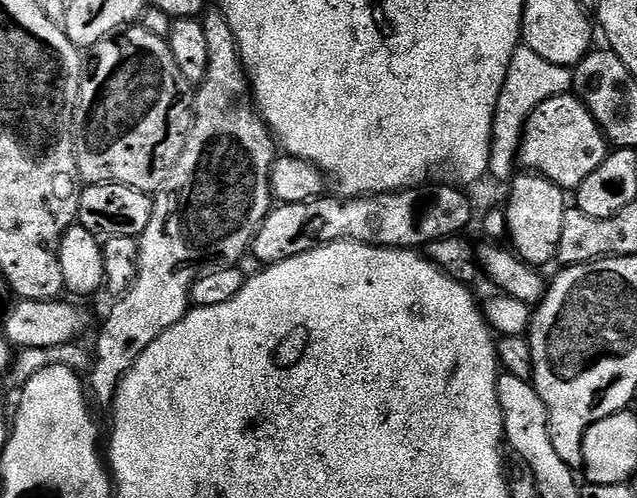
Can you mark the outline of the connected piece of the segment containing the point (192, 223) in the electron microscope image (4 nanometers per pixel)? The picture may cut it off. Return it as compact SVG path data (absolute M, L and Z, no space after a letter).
M217 19L218 21L205 22L206 34L208 35L208 71L206 78L202 80L202 84L197 86L196 93L198 98L193 98L192 101L192 124L188 129L188 136L186 144L182 150L182 158L178 160L177 165L172 170L172 177L182 184L182 190L178 193L178 202L174 205L174 210L163 219L162 225L155 224L153 227L146 230L140 238L138 246L138 277L134 280L134 286L127 291L126 294L119 296L118 301L110 309L110 314L106 317L106 322L102 325L102 330L98 333L98 349L96 348L96 359L94 369L88 374L88 389L100 404L109 406L115 400L118 394L118 386L122 384L124 375L136 363L136 359L140 359L142 352L148 348L157 337L164 331L168 331L168 327L172 327L180 318L186 316L188 310L191 308L192 302L190 300L190 290L192 288L191 282L186 282L186 265L206 265L209 266L210 260L213 257L219 257L219 262L222 263L238 263L242 258L251 252L254 244L254 236L257 235L259 227L264 224L267 217L272 212L272 206L275 204L274 192L270 186L270 173L274 168L276 160L276 142L266 124L262 120L261 113L256 108L256 102L252 96L252 85L248 80L248 74L245 65L242 63L242 55L238 51L238 40L232 31L232 27L225 19Z

